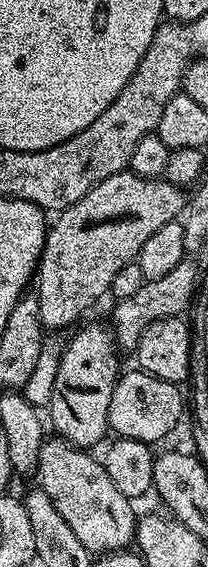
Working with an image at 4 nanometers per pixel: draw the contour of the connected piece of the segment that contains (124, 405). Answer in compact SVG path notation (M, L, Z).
M132 368L129 374L121 373L116 379L116 387L110 396L108 425L113 435L157 444L176 426L180 413L185 413L186 398L180 395L181 387L174 382L158 380L144 370Z

